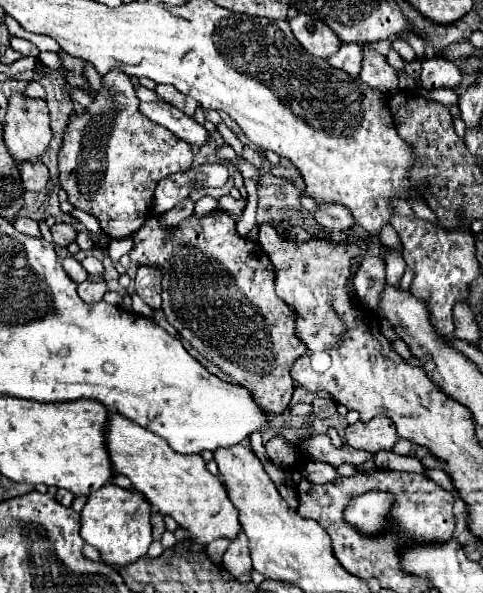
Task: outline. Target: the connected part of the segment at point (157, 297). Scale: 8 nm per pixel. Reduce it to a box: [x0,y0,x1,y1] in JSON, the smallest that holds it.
[135,266,161,312]

